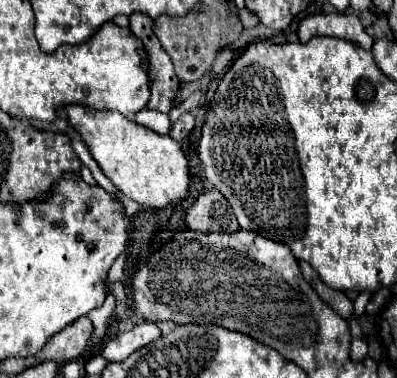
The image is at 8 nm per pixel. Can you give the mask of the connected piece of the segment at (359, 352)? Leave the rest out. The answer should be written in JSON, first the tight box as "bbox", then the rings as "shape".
{"bbox":[350,340,368,362],"shape":[[[352,340],[352,348],[350,348],[350,358],[352,362],[362,362],[366,358],[368,346],[364,340]]]}

